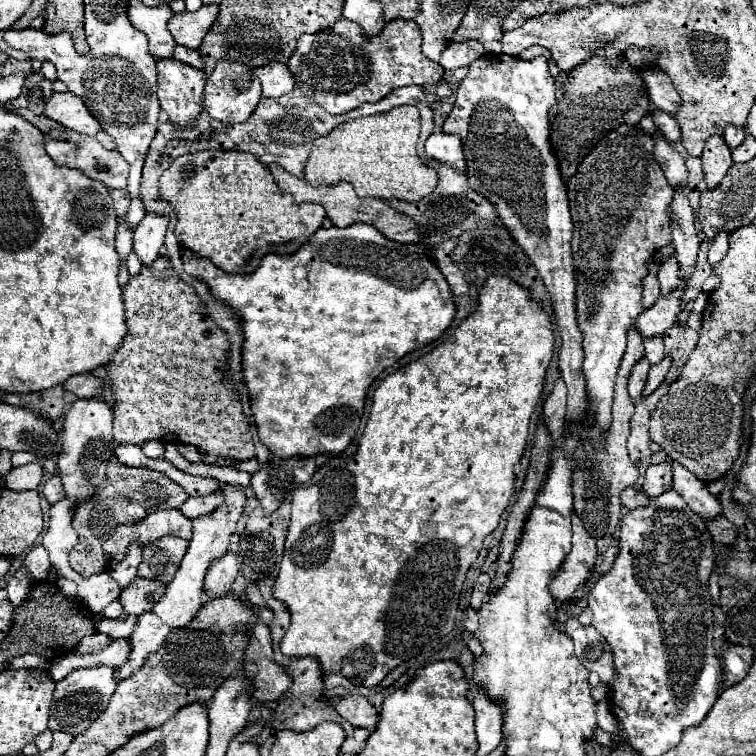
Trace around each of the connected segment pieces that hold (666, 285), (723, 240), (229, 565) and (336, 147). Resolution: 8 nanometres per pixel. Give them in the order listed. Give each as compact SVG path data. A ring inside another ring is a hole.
M667 258L661 266L661 270L657 272L659 276L659 284L661 284L661 296L669 296L671 292L677 290L679 286L679 270L677 270L677 260L675 258Z
M721 232L715 240L711 240L711 246L709 246L709 264L715 266L717 262L721 262L725 258L725 252L727 252L727 236L725 232Z
M227 552L223 558L219 558L219 562L213 562L213 566L209 568L209 572L205 576L207 600L227 596L231 592L231 586L233 586L237 574L239 574L239 566L237 566L235 554Z
M399 106L377 116L355 118L313 142L305 166L305 180L313 186L349 182L361 198L371 196L381 200L397 198L405 202L419 202L435 190L437 172L419 160L415 152L417 138L419 110L415 106Z

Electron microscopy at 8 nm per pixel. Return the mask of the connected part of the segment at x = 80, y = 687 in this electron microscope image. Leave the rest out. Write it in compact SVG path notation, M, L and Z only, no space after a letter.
M97 664L93 668L77 668L69 676L59 680L53 694L53 706L49 712L49 730L65 730L73 736L85 732L93 724L97 714L105 710L105 706L109 704L109 698L117 688L113 674L115 674L113 666Z

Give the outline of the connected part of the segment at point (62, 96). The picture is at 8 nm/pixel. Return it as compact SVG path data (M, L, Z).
M55 92L47 106L45 106L45 116L51 120L63 124L69 130L95 136L99 132L99 122L91 116L87 106L77 98L73 92Z

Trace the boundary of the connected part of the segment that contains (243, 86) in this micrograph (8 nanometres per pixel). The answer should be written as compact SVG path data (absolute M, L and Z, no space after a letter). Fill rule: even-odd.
M221 60L221 62L217 62L215 70L207 76L205 96L203 96L203 108L213 118L217 118L221 122L227 122L227 124L245 122L251 116L251 112L255 110L255 106L257 106L259 100L261 100L261 84L253 76L253 72L247 66L239 64L239 62Z

